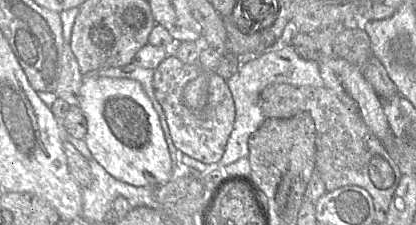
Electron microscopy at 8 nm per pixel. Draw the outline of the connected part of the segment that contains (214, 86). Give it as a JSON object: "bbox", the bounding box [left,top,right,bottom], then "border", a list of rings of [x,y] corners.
{"bbox":[153,55,235,164],"border":[[[176,55],[166,58],[154,69],[153,88],[162,106],[174,145],[184,154],[206,164],[221,160],[235,120],[235,106],[225,79],[209,73],[208,101],[202,110],[191,110],[183,104],[183,90],[188,82],[205,72],[199,64],[185,64]]]}

